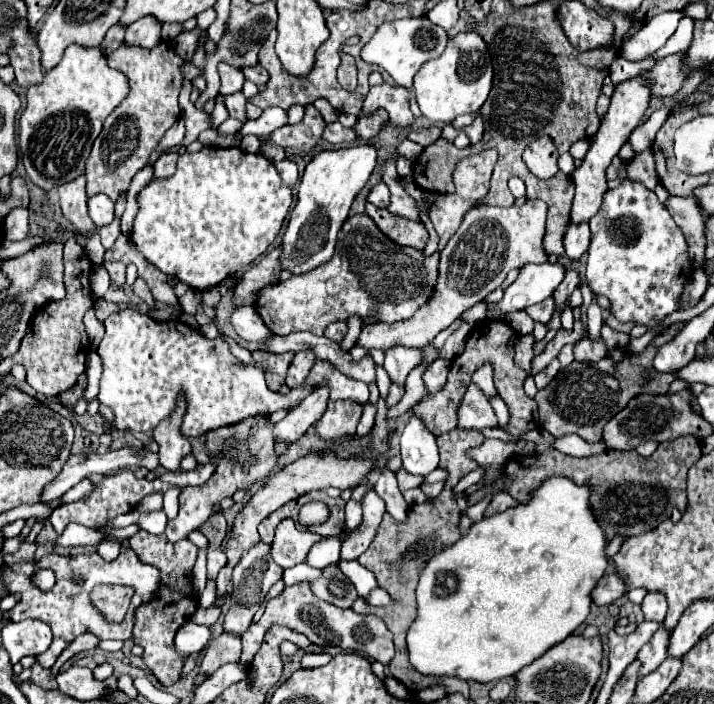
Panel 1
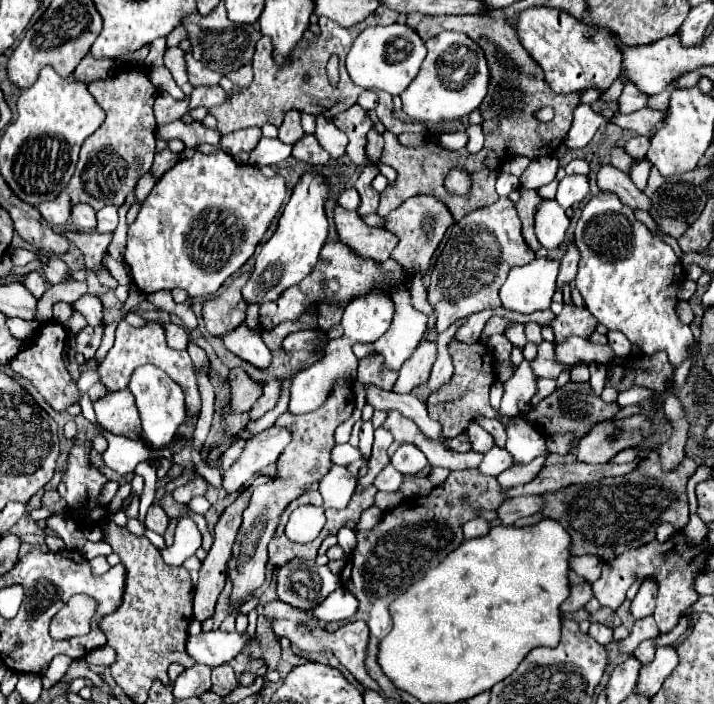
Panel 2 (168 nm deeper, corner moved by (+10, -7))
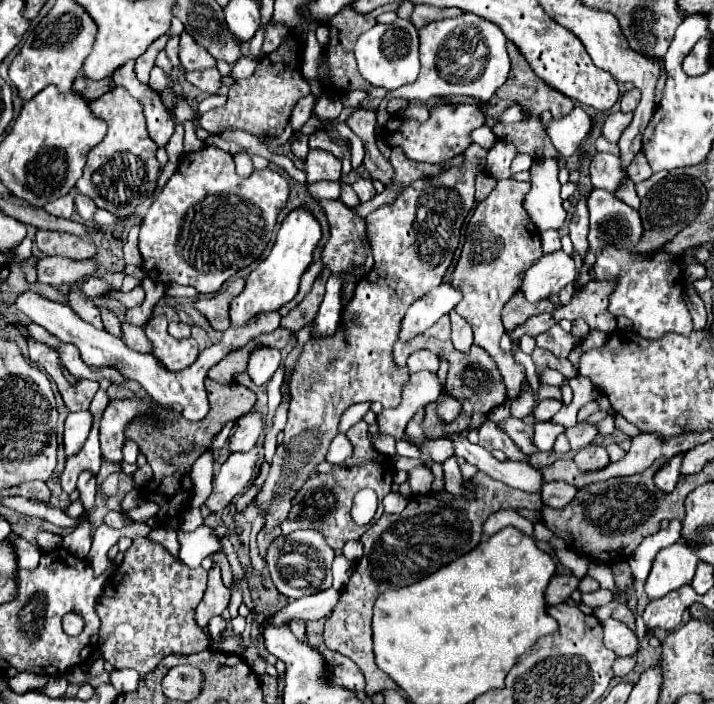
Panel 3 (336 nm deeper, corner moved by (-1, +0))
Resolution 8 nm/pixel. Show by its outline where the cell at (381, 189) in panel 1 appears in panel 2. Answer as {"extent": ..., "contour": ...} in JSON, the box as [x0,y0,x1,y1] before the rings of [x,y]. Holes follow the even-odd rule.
{"extent":[336,187,360,211],"contour":[[[352,187],[352,189],[344,189],[344,191],[336,197],[336,203],[342,205],[342,207],[346,207],[346,209],[356,211],[358,205],[360,205],[360,195],[358,195],[358,191],[356,191],[354,187]]]}

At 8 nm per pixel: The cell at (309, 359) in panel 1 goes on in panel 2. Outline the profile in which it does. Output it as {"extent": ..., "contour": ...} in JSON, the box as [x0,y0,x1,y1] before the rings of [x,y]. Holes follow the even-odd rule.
{"extent":[250,379,282,421],"contour":[[[274,379],[274,381],[268,381],[268,385],[264,385],[264,391],[262,391],[262,397],[256,401],[256,405],[250,409],[250,421],[256,421],[256,419],[260,419],[266,411],[270,411],[274,405],[276,405],[276,401],[278,401],[278,395],[280,395],[280,383],[282,381],[278,381],[278,379]]]}

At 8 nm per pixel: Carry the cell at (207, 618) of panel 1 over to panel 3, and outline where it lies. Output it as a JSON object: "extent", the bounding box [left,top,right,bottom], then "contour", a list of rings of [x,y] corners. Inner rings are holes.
{"extent":[207,616,227,640],"contour":[[[215,616],[215,618],[209,620],[209,626],[207,628],[209,628],[211,640],[219,640],[221,634],[223,634],[223,630],[227,628],[227,620],[223,616]]]}

